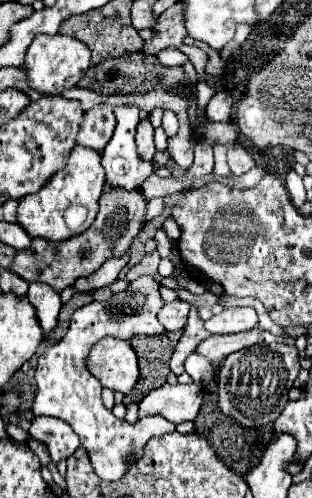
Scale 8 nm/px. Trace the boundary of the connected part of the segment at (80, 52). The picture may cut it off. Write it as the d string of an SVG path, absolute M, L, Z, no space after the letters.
M61 34L35 36L31 46L27 48L27 56L23 62L23 70L29 86L41 94L61 94L63 90L75 88L83 76L83 70L85 68L89 70L89 66L91 66L91 52L87 44Z

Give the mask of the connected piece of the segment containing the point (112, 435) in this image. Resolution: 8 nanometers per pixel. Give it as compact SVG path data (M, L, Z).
M139 276L129 284L127 290L113 294L105 302L91 302L81 306L69 324L67 334L51 348L47 348L35 368L37 380L37 396L33 402L35 416L57 416L71 424L77 432L81 446L89 452L93 470L103 480L119 480L127 470L127 458L139 458L143 454L143 446L151 436L161 436L175 430L169 420L161 416L145 416L137 424L129 424L125 420L115 418L111 410L107 410L101 402L101 382L89 372L85 358L87 352L105 336L131 340L133 336L155 336L163 334L165 328L159 328L157 312L163 308L163 298L159 294L161 284L153 280L153 276Z

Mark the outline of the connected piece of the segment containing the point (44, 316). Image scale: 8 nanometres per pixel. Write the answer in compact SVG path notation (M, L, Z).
M29 284L29 300L37 310L37 318L39 324L43 328L43 332L47 334L51 328L55 328L53 324L57 324L57 314L61 310L61 298L57 292L53 292L53 288L45 288L45 284Z

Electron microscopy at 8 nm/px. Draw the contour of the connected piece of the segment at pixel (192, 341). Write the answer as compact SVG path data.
M191 306L189 322L187 322L187 326L185 326L185 330L183 330L183 336L181 336L179 344L175 346L175 352L173 352L173 356L171 356L169 362L171 372L175 372L177 376L183 374L183 362L185 362L185 358L197 348L197 344L199 344L201 340L205 340L207 336L211 336L211 334L205 330L203 324L205 324L205 322L199 318L199 308L197 308L197 306Z

